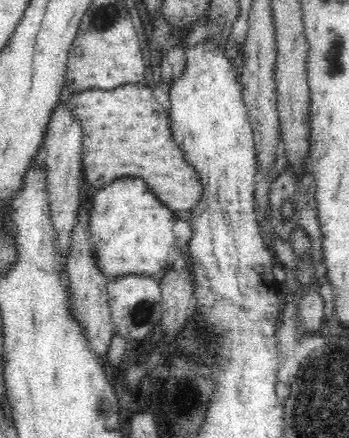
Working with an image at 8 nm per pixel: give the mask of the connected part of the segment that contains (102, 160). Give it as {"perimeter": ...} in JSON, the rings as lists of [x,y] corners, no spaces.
{"perimeter":[[[122,85],[116,87],[116,89],[103,90],[103,89],[87,89],[70,96],[67,107],[71,111],[71,114],[80,121],[82,125],[82,133],[84,139],[84,151],[82,151],[82,167],[84,167],[82,180],[83,188],[90,195],[91,193],[99,190],[101,187],[108,183],[112,183],[114,179],[120,179],[120,177],[140,177],[140,179],[146,182],[147,188],[168,208],[173,212],[175,211],[191,211],[193,207],[198,203],[199,197],[201,196],[201,185],[198,176],[195,175],[194,169],[186,163],[182,150],[178,147],[178,144],[174,141],[173,133],[170,125],[168,125],[168,115],[166,111],[160,107],[160,103],[154,99],[154,93],[150,87],[146,85]]]}

